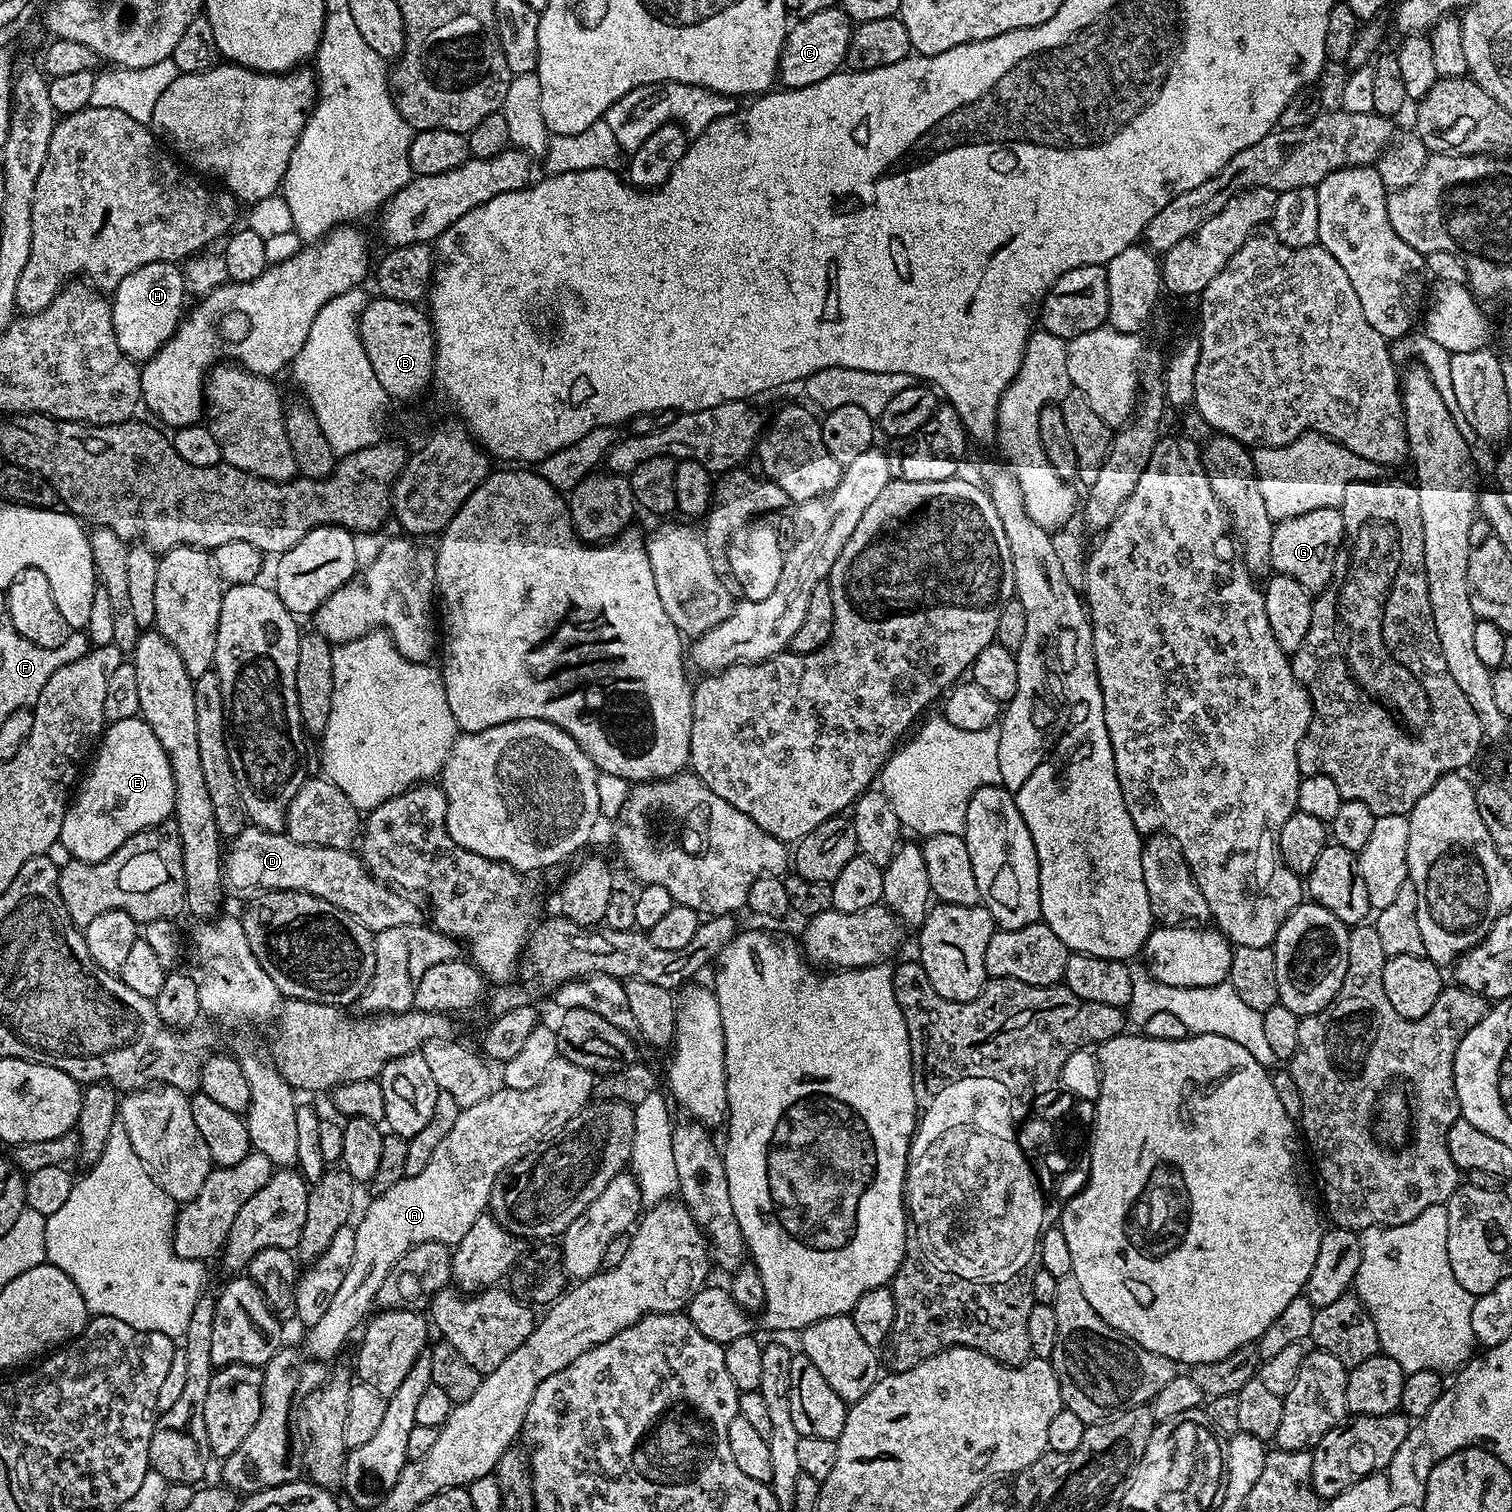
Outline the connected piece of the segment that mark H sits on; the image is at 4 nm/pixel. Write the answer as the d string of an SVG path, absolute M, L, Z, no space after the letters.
M173 261L150 262L134 274L126 274L111 293L114 338L118 346L134 361L146 362L176 332L176 327L185 315L183 271Z

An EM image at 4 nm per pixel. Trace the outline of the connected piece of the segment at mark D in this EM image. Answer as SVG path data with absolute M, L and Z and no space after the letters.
M246 826L237 836L231 837L230 844L232 849L223 853L224 861L224 883L229 889L232 888L236 892L248 892L247 894L259 894L262 892L305 892L306 894L314 894L318 898L322 898L326 902L330 902L334 906L338 906L338 910L342 910L346 914L350 914L350 918L354 918L362 926L366 926L369 932L375 934L386 930L390 926L402 926L403 924L414 924L421 919L420 908L412 901L403 891L397 890L395 887L389 886L383 880L377 880L367 868L364 867L363 859L355 851L349 849L330 849L319 848L316 845L302 845L294 841L284 832L267 832L255 826Z

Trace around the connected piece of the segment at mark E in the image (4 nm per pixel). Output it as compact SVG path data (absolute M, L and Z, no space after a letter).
M140 716L111 721L98 741L91 764L88 777L79 781L78 791L65 807L59 839L73 860L97 864L110 858L126 838L169 819L176 811L176 795L166 750Z

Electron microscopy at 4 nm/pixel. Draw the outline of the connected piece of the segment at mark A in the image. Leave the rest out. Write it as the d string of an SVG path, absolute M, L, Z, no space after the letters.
M557 1058L548 1072L547 1080L538 1086L530 1086L530 1090L510 1090L500 1086L492 1091L490 1098L482 1098L478 1106L461 1108L458 1122L454 1122L454 1130L450 1130L450 1134L446 1134L446 1138L438 1142L438 1150L434 1150L430 1162L426 1162L426 1170L422 1170L422 1174L405 1176L403 1180L394 1182L390 1190L379 1193L375 1197L376 1201L365 1210L360 1224L355 1225L354 1258L350 1261L350 1270L346 1270L346 1278L342 1278L342 1286L338 1286L338 1291L330 1302L330 1310L326 1310L321 1320L314 1322L314 1326L303 1333L303 1351L308 1351L316 1360L330 1360L338 1355L343 1350L344 1343L351 1338L352 1331L356 1327L359 1329L369 1319L376 1304L378 1286L382 1286L386 1274L390 1274L393 1266L414 1245L442 1242L455 1246L459 1240L466 1238L466 1230L474 1226L479 1216L485 1215L492 1187L500 1173L556 1134L551 1132L556 1132L559 1128L560 1131L567 1129L568 1123L581 1110L587 1108L593 1099L593 1083L593 1072L582 1070L582 1066L574 1066L563 1058Z

